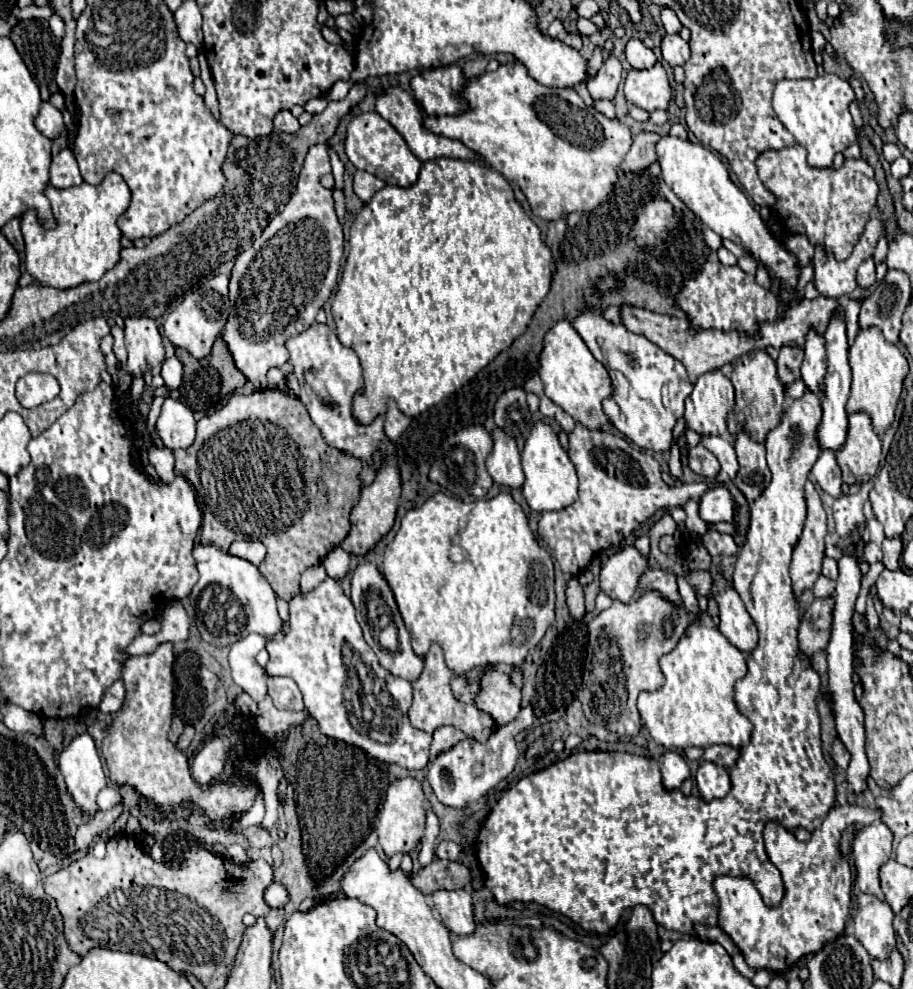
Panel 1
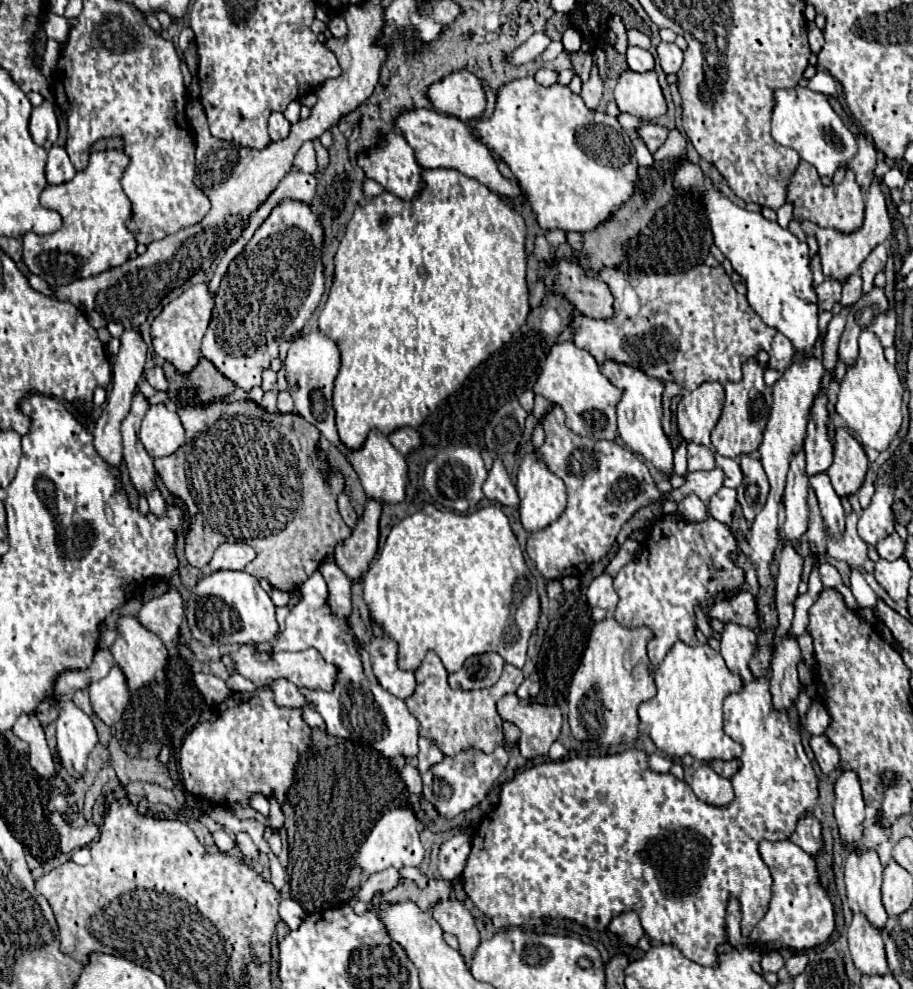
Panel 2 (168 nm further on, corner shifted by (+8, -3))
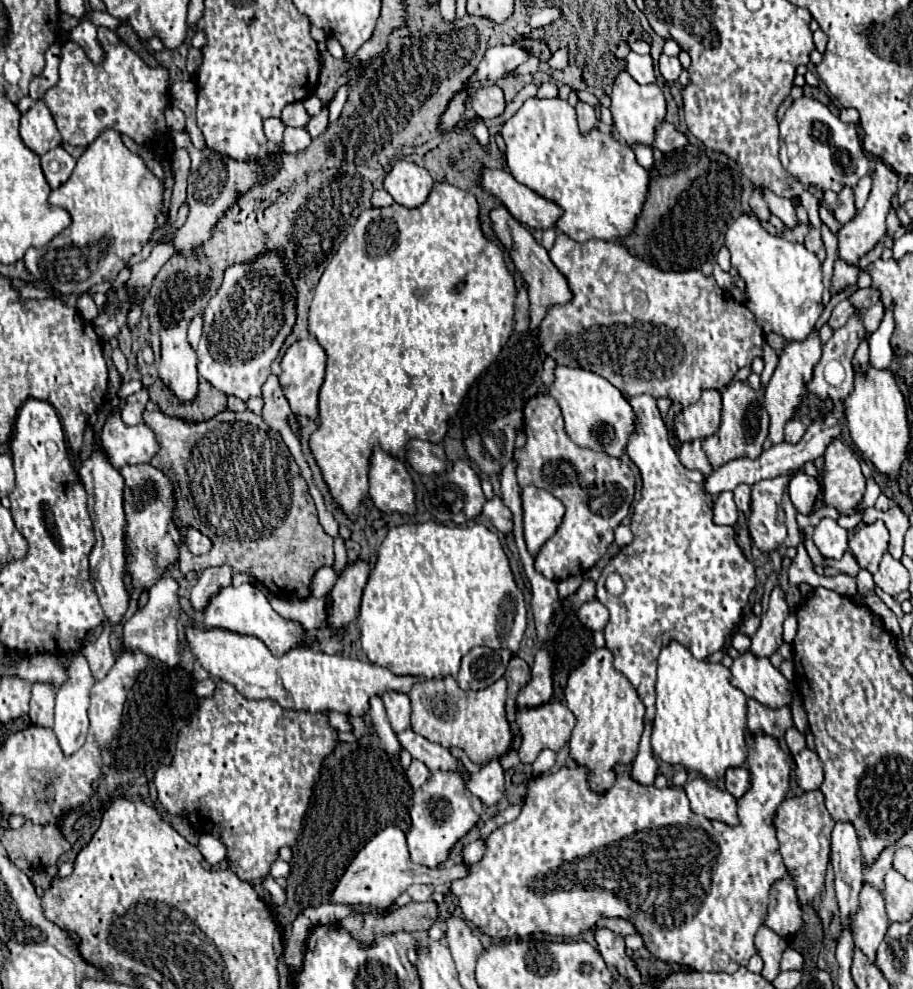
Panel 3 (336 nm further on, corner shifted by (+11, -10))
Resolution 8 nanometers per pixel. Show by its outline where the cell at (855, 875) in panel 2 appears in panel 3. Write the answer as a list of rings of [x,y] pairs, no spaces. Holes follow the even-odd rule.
[[[863,884],[863,890],[859,894],[859,910],[853,918],[853,936],[857,948],[871,962],[875,962],[877,946],[885,938],[887,928],[889,928],[889,918],[885,912],[885,902],[881,892],[869,884]]]

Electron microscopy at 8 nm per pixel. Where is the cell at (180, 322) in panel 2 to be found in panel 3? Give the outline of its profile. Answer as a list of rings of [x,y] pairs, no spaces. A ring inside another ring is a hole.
[[[181,320],[177,326],[161,330],[161,360],[159,378],[177,396],[181,404],[197,396],[197,354],[187,342],[189,322]]]

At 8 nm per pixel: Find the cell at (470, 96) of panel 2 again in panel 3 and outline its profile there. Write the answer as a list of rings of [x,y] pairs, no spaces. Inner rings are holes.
[[[481,86],[473,98],[475,114],[483,120],[493,120],[505,112],[505,98],[499,86]]]

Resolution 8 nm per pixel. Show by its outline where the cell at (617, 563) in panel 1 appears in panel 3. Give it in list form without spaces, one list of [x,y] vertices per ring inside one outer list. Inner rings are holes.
[[[593,600],[593,602],[585,602],[579,608],[577,618],[583,626],[587,626],[591,630],[603,630],[609,620],[609,610],[599,600]]]

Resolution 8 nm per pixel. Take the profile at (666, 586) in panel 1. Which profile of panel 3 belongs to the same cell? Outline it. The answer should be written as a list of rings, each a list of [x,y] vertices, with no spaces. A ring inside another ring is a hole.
[[[641,394],[639,402],[633,402],[629,398],[629,404],[633,406],[637,414],[637,432],[629,438],[627,454],[637,464],[643,480],[641,488],[641,500],[633,508],[631,516],[631,532],[633,542],[627,546],[621,546],[617,556],[609,560],[609,564],[603,568],[601,578],[597,580],[597,600],[607,606],[611,618],[605,626],[605,642],[607,648],[613,650],[613,666],[617,672],[621,672],[637,690],[641,702],[645,704],[645,728],[639,742],[639,752],[633,762],[633,780],[639,784],[653,784],[657,774],[657,762],[649,744],[649,736],[653,730],[653,714],[655,714],[655,668],[657,668],[657,656],[663,646],[669,642],[679,642],[685,648],[691,650],[691,654],[697,660],[707,660],[713,652],[723,650],[729,636],[737,630],[739,620],[743,616],[745,606],[749,604],[749,596],[757,584],[755,580],[755,566],[745,558],[741,548],[735,542],[735,532],[731,526],[717,526],[713,522],[713,502],[715,498],[711,494],[705,494],[705,476],[695,470],[687,470],[675,450],[671,448],[667,440],[667,428],[661,420],[661,414],[657,410],[657,402],[653,396]],[[617,572],[621,574],[625,582],[625,592],[615,600],[615,596],[609,596],[605,590],[605,578]]]

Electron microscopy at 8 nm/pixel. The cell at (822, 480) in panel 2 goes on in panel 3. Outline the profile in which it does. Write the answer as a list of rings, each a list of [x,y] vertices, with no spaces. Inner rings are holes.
[[[823,518],[813,532],[813,542],[823,556],[839,560],[847,550],[847,530],[833,518]]]

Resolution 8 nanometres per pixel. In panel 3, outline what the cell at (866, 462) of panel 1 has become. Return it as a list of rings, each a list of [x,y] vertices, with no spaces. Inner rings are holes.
[[[833,440],[823,452],[825,504],[839,514],[853,514],[865,494],[865,476],[855,452],[841,440]]]

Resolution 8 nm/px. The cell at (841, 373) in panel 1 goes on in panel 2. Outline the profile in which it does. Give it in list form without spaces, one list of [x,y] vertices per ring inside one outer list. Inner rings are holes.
[[[816,393],[816,399],[812,403],[812,411],[806,427],[806,439],[804,439],[804,453],[806,453],[808,475],[826,471],[832,465],[834,435],[830,433],[830,411],[828,411],[826,393]]]

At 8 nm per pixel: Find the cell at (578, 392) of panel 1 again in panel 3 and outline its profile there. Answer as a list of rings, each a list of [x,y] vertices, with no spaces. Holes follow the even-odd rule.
[[[557,366],[555,382],[549,388],[541,388],[541,392],[551,394],[559,402],[565,418],[565,432],[575,444],[615,458],[625,454],[625,446],[629,442],[629,434],[633,434],[633,426],[637,426],[637,418],[629,402],[611,382],[589,370]]]

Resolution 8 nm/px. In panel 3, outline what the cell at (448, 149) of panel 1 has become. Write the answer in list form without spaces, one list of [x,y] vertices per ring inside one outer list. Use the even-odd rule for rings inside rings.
[[[483,170],[483,188],[499,198],[501,204],[523,224],[535,230],[555,228],[553,222],[561,218],[561,210],[547,198],[533,194],[525,184],[517,182],[509,172]]]

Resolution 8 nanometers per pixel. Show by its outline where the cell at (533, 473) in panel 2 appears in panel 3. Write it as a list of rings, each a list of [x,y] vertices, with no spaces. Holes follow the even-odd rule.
[[[527,486],[521,492],[523,496],[523,522],[525,522],[525,542],[529,554],[535,558],[541,546],[557,532],[565,506],[551,492]]]

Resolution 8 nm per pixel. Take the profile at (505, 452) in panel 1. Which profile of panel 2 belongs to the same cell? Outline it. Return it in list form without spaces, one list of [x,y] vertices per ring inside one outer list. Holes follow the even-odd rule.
[[[494,459],[492,469],[488,471],[488,479],[484,481],[484,495],[500,505],[510,505],[518,507],[518,491],[516,485],[512,483],[510,475],[506,473],[506,467],[502,459]]]

